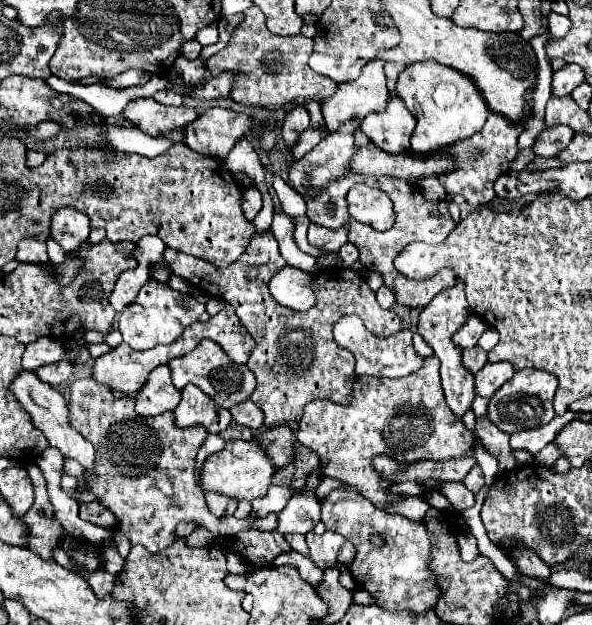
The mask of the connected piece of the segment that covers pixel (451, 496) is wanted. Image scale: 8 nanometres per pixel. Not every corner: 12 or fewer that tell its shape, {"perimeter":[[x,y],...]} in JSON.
{"perimeter":[[443,483],[443,495],[455,509],[475,505],[475,495],[463,483]]}

